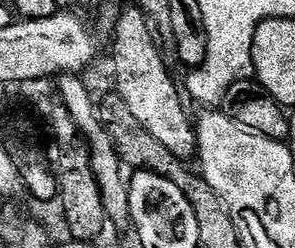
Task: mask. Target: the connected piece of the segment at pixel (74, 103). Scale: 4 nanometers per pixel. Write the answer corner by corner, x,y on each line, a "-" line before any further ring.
63,74
58,77
58,99
67,107
69,114
73,114
73,122
83,132
87,139
87,145
91,148
91,165
93,174
97,178
97,186
101,186
101,202
105,202
105,214
112,225
119,228
128,227
131,224
131,211
129,210
129,180
125,173
125,165
119,159
117,150
109,138
103,121
99,118
97,100
91,97
91,92
79,81
80,77
75,74

